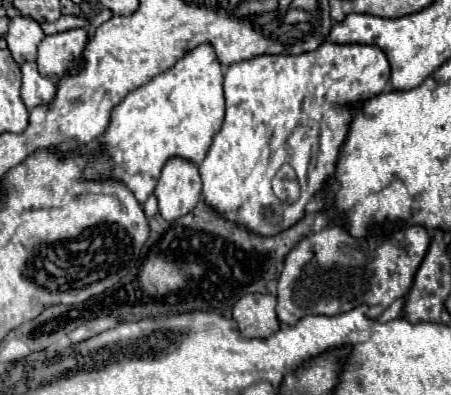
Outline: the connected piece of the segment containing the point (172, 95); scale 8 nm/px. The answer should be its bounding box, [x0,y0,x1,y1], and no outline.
[82,44,222,204]

